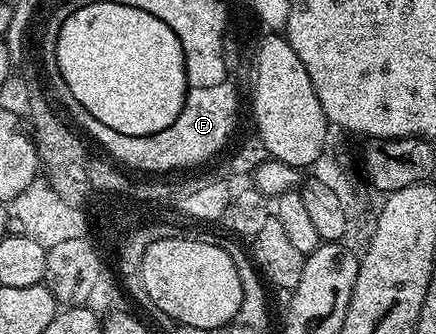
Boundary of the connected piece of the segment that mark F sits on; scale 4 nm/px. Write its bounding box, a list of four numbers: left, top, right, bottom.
[121,80,238,172]

